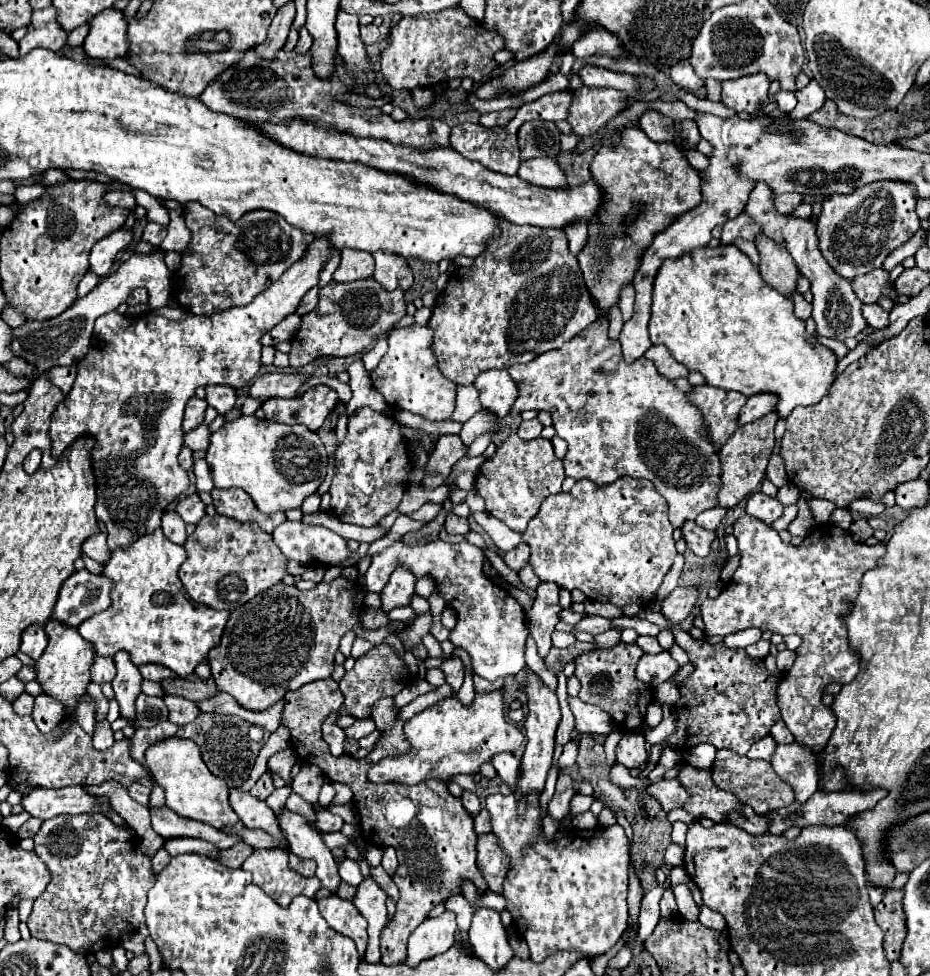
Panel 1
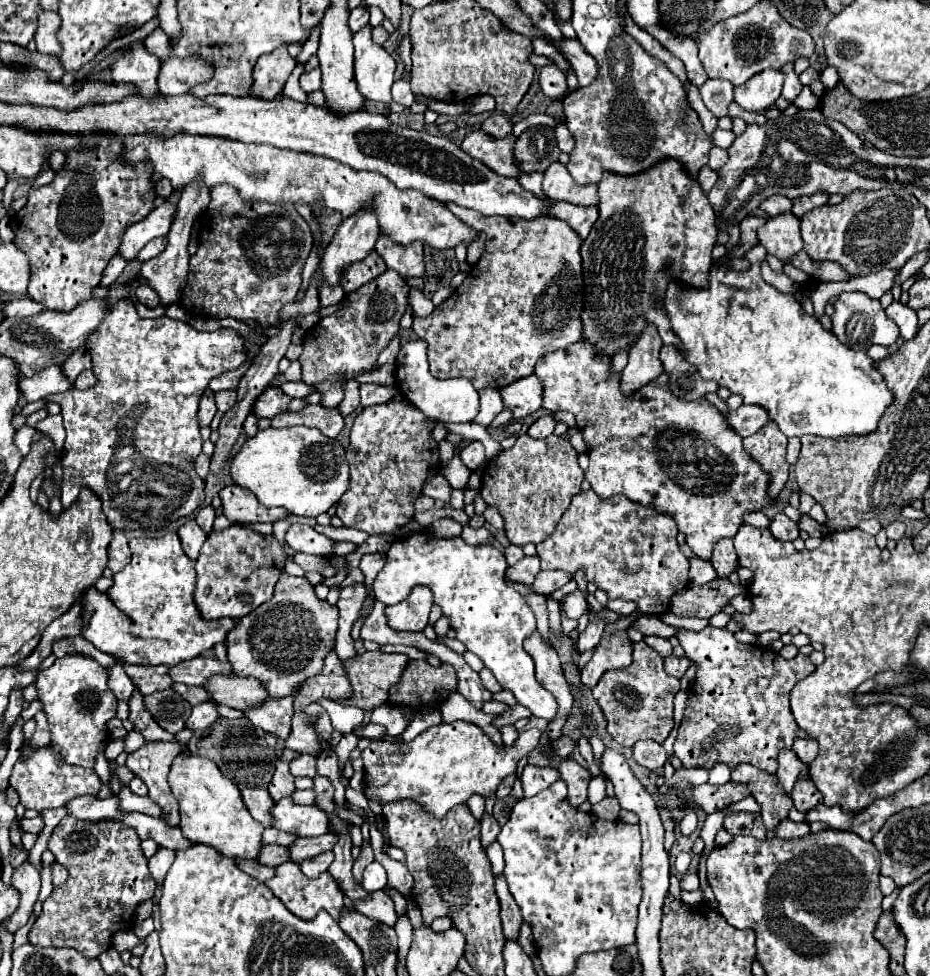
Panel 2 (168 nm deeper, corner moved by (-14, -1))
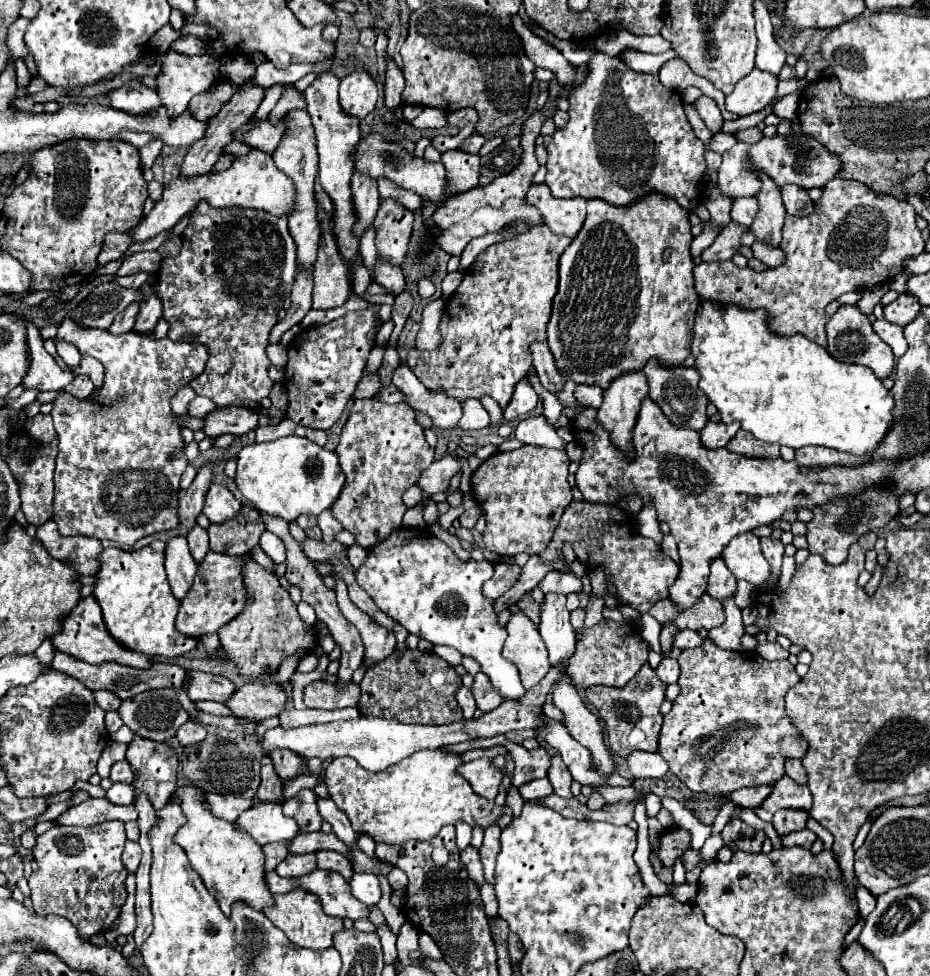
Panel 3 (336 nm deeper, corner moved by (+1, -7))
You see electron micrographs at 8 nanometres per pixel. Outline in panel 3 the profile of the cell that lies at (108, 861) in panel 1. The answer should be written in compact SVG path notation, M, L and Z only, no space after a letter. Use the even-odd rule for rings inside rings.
M120 821L100 823L96 827L52 827L44 835L40 835L32 849L38 869L28 879L28 885L32 889L30 899L32 899L34 911L38 915L66 917L78 929L78 935L84 941L88 941L94 933L108 931L116 921L116 917L120 915L120 909L128 897L128 891L124 885L128 871L122 863L124 841L126 841L126 833L124 833L124 823Z

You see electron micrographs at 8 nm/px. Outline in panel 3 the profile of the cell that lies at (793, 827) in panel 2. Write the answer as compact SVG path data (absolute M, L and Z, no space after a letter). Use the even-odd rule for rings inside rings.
M802 829L802 831L792 831L788 835L782 835L782 847L794 847L794 845L802 845L802 847L812 847L812 843L816 841L816 835L808 829Z

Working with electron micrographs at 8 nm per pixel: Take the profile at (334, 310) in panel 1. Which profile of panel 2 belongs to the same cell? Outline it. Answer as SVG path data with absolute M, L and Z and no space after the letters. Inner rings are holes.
M385 271L375 281L367 283L361 289L357 289L355 293L347 295L347 305L343 309L339 309L333 317L321 319L321 323L317 327L307 331L299 363L303 367L303 381L307 385L313 385L321 393L321 405L337 407L343 401L343 387L345 387L345 383L349 379L355 379L359 373L371 371L377 365L379 353L399 333L399 319L403 317L405 307L409 305L407 295L409 295L409 285L399 277L399 273Z

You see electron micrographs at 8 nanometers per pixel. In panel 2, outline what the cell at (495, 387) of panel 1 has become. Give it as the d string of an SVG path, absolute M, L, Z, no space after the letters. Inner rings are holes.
M535 375L519 379L501 389L503 403L513 411L513 419L521 421L523 417L535 413L543 401L543 385Z

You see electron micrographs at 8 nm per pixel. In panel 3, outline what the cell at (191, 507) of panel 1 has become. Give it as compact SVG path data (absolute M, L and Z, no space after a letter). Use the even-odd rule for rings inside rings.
M194 525L188 533L188 545L190 545L190 551L192 551L192 557L196 561L202 561L204 555L208 553L208 533L206 529L202 529L200 525Z

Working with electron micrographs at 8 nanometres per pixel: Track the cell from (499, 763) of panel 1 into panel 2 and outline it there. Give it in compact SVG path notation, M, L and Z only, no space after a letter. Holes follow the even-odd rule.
M525 765L523 775L521 775L525 797L537 795L539 791L547 789L549 785L553 785L559 779L561 777L559 777L559 771L555 767L533 767L533 765Z

